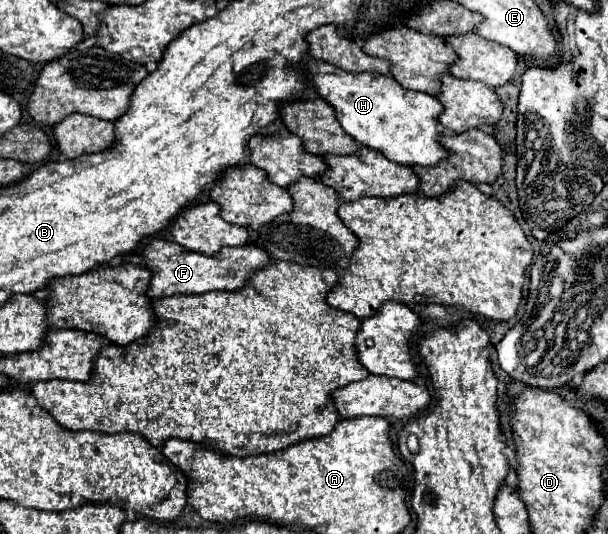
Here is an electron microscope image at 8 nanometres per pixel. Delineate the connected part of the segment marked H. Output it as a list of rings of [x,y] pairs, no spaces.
[[[316,59],[306,61],[306,71],[312,75],[312,85],[318,95],[334,107],[344,131],[360,145],[376,149],[386,159],[408,167],[434,167],[450,157],[440,141],[442,127],[438,117],[442,115],[442,103],[436,97],[404,89],[392,75],[352,75]]]

